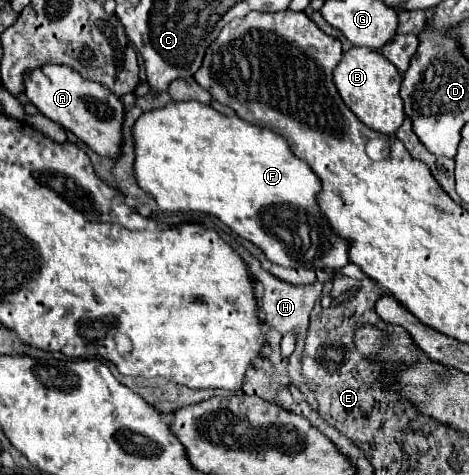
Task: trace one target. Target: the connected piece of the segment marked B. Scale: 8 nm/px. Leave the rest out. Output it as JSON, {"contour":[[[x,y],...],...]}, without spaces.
{"contour":[[[352,47],[346,51],[334,69],[334,85],[346,107],[366,127],[384,135],[394,135],[404,121],[404,105],[398,95],[400,83],[402,75],[396,71],[396,67],[378,51],[370,51],[366,47]]]}

